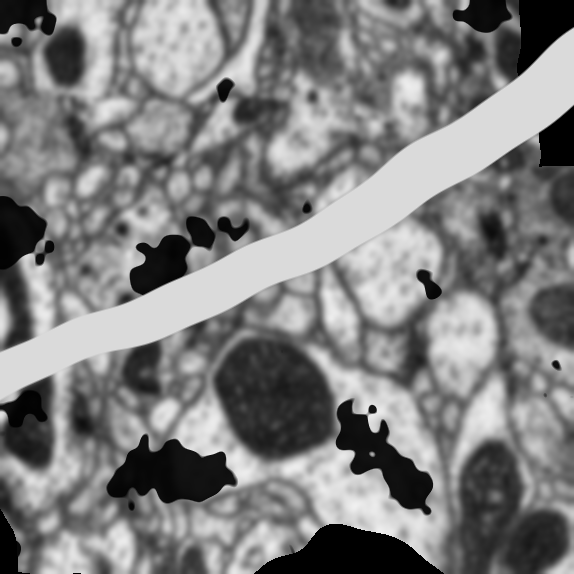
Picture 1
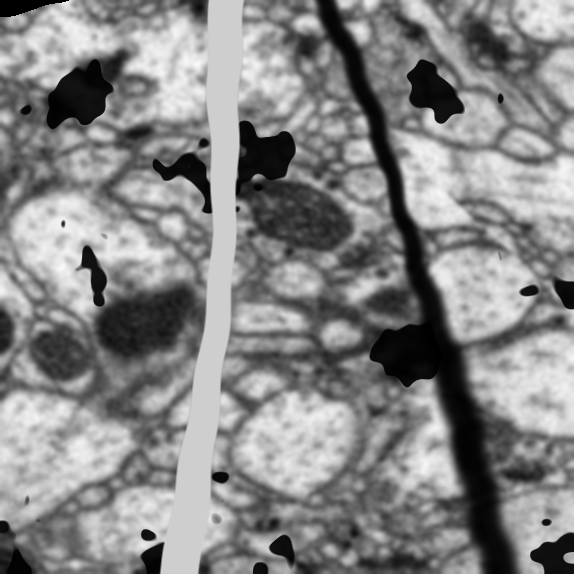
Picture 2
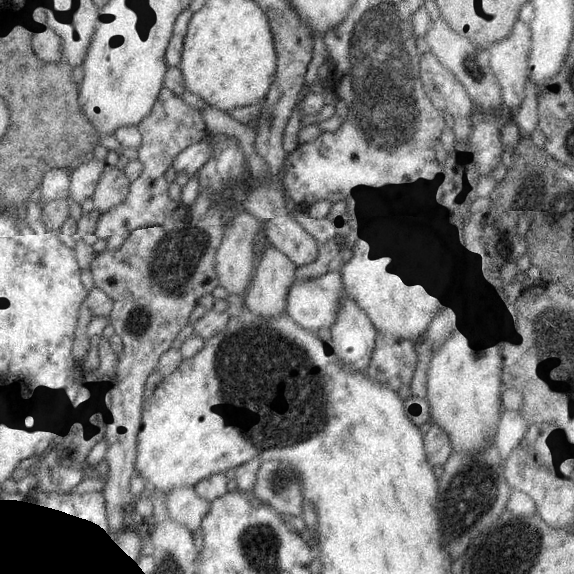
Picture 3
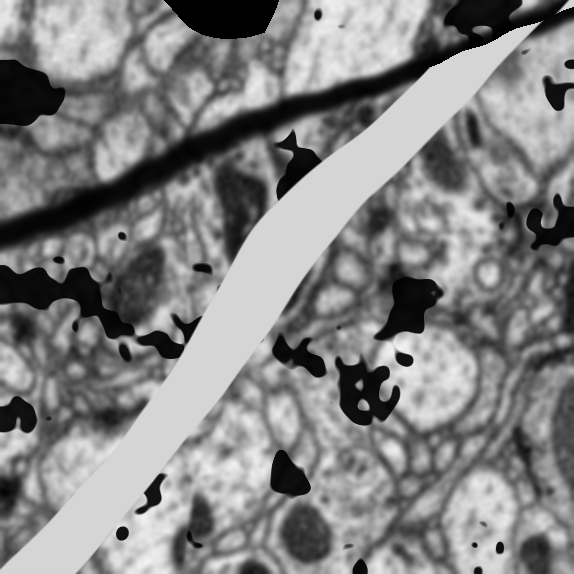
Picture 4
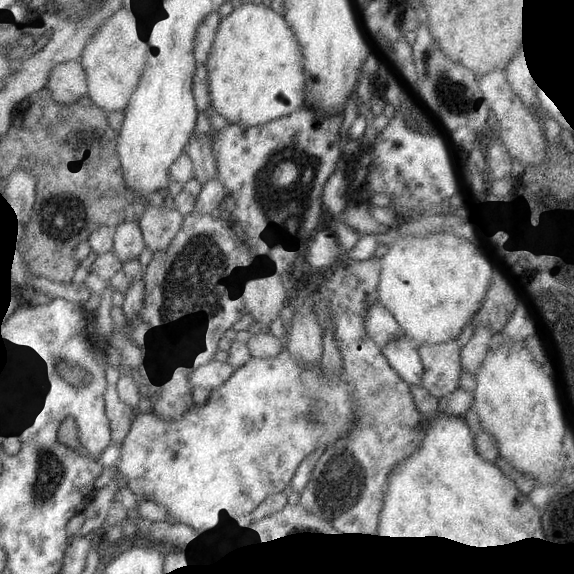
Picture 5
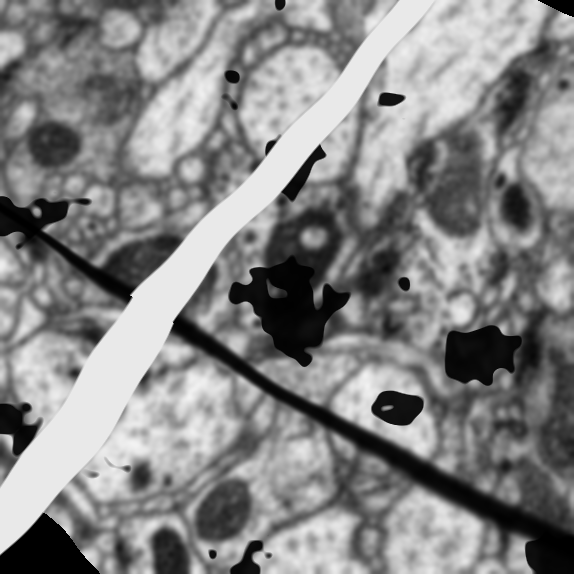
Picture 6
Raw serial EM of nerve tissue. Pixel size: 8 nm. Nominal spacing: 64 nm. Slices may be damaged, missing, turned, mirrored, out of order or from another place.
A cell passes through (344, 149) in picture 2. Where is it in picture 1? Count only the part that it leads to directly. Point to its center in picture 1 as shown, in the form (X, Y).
(89, 183)

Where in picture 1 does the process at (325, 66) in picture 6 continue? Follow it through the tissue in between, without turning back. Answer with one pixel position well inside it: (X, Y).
(178, 44)

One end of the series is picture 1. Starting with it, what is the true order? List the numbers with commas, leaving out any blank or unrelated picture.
1, 3, 2, 5, 6, 4

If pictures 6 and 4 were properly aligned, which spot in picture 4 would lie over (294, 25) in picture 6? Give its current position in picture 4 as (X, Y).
(214, 77)

